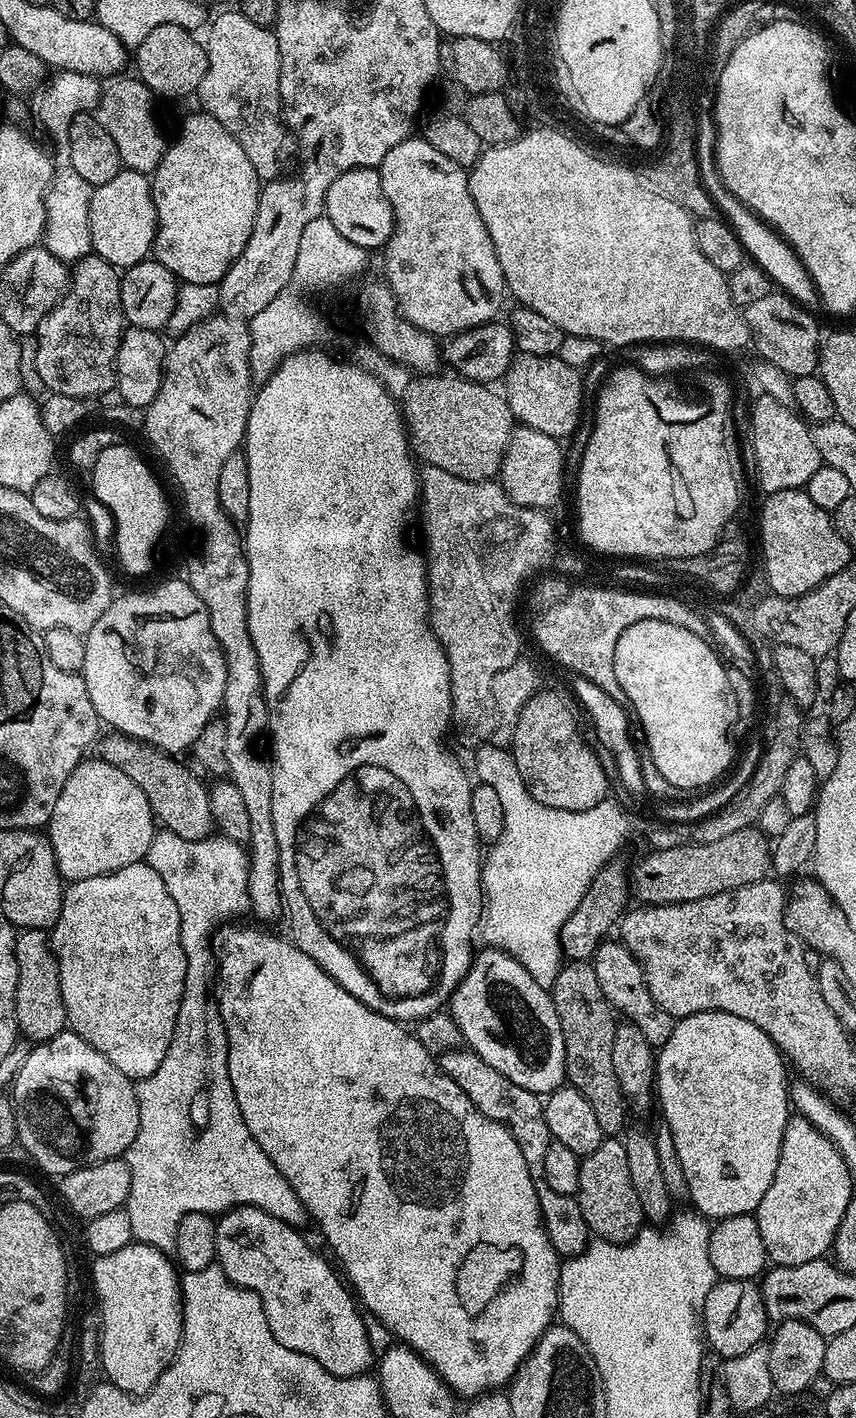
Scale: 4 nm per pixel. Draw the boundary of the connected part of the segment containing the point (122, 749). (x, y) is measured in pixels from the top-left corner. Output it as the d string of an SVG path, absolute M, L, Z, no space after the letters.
M115 730L107 734L109 736L105 735L98 744L99 759L110 762L110 766L118 766L118 770L122 770L122 774L126 774L126 778L130 778L130 782L134 782L142 794L146 794L153 817L167 831L187 840L205 840L207 836L213 835L214 825L206 784L204 788L203 782L196 780L195 774L186 765L179 764L181 761L177 757L160 752L141 740L132 740Z

